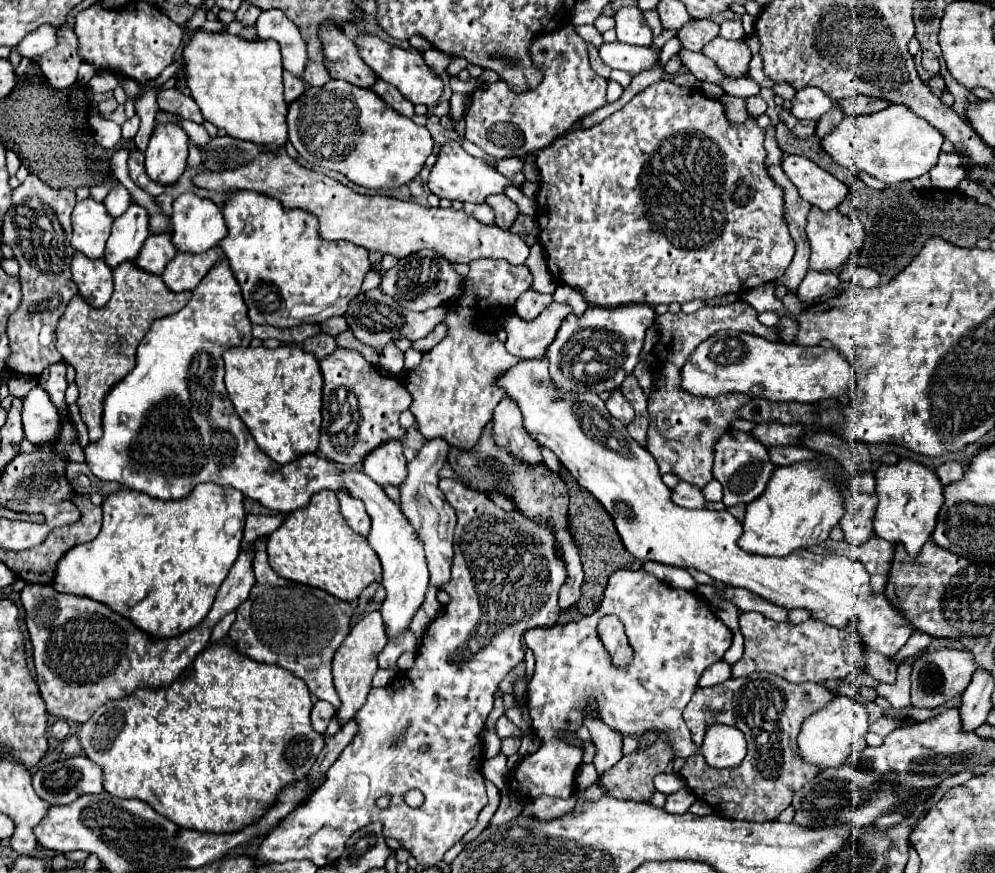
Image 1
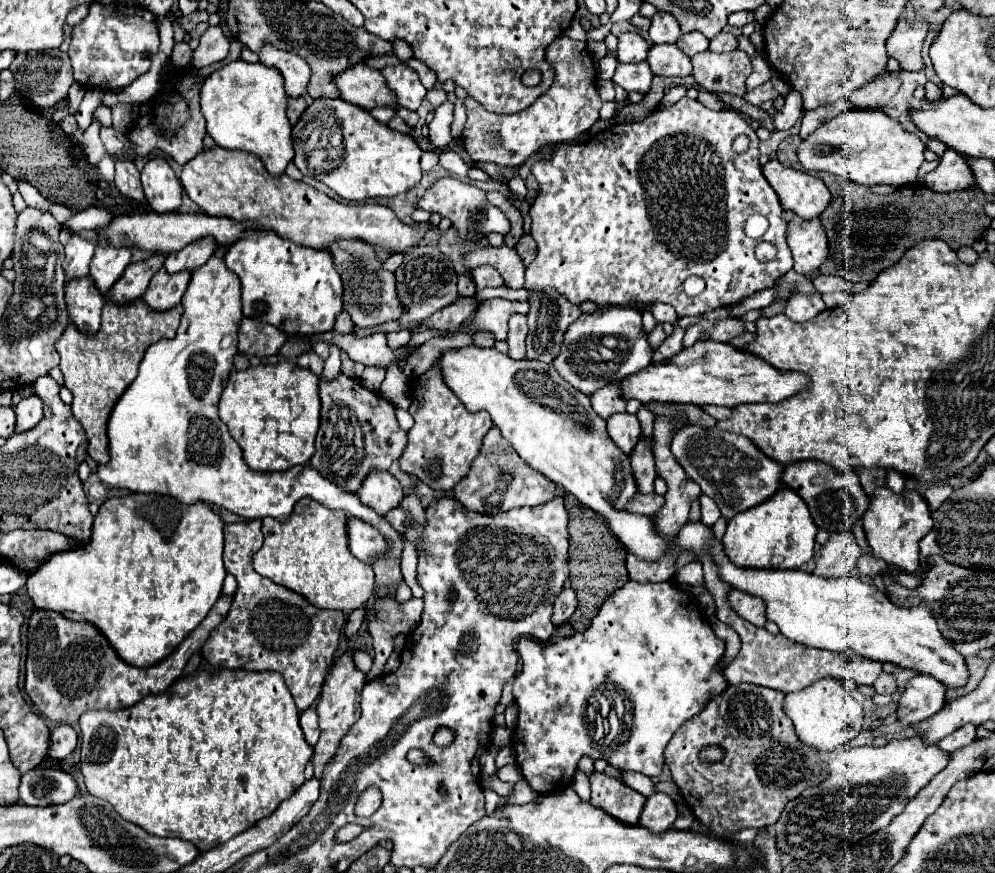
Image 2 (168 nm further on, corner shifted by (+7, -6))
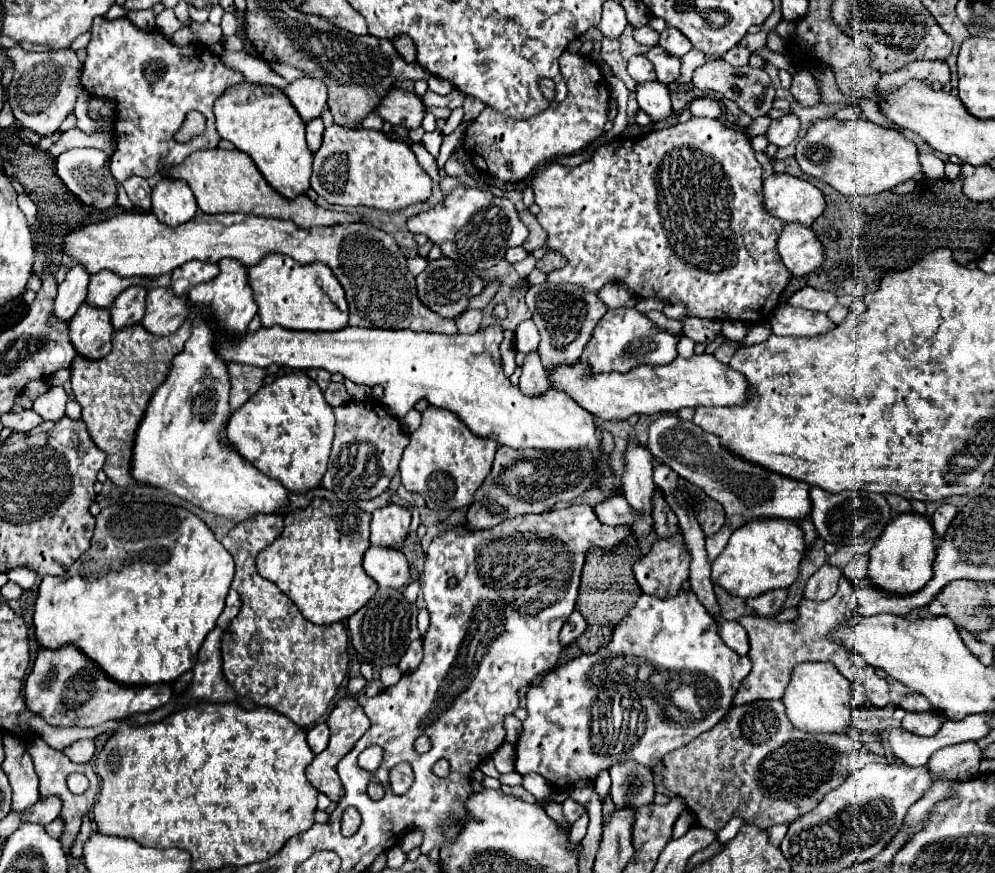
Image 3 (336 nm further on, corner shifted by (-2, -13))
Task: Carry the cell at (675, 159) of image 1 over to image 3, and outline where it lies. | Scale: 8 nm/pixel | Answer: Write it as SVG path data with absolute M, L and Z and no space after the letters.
M692 117L686 123L680 123L676 127L664 127L660 131L648 133L644 137L628 139L628 137L616 137L614 141L600 145L596 153L592 155L590 161L584 161L578 167L566 167L560 163L550 163L546 165L536 179L532 181L532 191L534 191L534 201L540 207L540 213L536 215L540 225L548 233L548 249L562 253L568 259L568 265L562 269L556 269L548 273L548 283L572 283L580 285L588 291L598 291L602 285L610 281L618 281L628 285L628 289L636 297L658 297L658 299L668 299L668 297L678 297L686 303L688 313L694 317L702 319L736 319L748 325L756 323L766 323L770 311L776 307L780 293L790 281L790 271L786 271L784 263L780 261L780 255L776 251L776 241L780 237L780 229L784 223L780 219L772 217L764 207L762 207L762 169L760 163L754 157L754 149L750 145L750 139L740 131L728 127L722 119L696 119Z

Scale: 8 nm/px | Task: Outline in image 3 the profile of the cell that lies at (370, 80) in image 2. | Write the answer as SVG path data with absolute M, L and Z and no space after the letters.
M394 87L382 99L376 113L392 125L404 125L406 129L418 129L422 125L426 107L418 95Z

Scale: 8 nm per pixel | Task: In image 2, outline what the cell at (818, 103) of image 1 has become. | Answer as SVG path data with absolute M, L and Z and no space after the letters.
M791 90L785 96L785 106L773 116L773 122L777 126L777 130L789 130L795 126L795 122L803 116L803 98L799 96L799 92Z

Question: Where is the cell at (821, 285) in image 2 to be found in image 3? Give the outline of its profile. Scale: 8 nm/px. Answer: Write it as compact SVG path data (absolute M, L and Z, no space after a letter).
M804 287L790 297L790 305L816 309L816 311L830 311L836 305L836 297L832 293L818 291L814 287Z

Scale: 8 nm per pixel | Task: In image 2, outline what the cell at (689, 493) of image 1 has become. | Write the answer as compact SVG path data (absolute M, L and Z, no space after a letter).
M655 492L651 494L637 494L635 500L629 504L631 512L639 512L639 514L657 514L659 508L665 504L665 496L659 496Z

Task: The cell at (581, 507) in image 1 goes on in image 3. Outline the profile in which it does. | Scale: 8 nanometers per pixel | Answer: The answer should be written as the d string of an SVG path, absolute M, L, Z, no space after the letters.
M632 535L620 547L616 547L616 551L608 553L608 551L600 551L600 549L590 549L586 563L584 563L580 595L578 595L578 603L576 603L576 611L580 611L588 623L588 629L576 641L584 653L596 653L598 647L606 645L612 637L616 623L620 623L628 615L628 611L634 607L634 603L642 591L634 579L632 565L640 557L642 557L642 551Z

